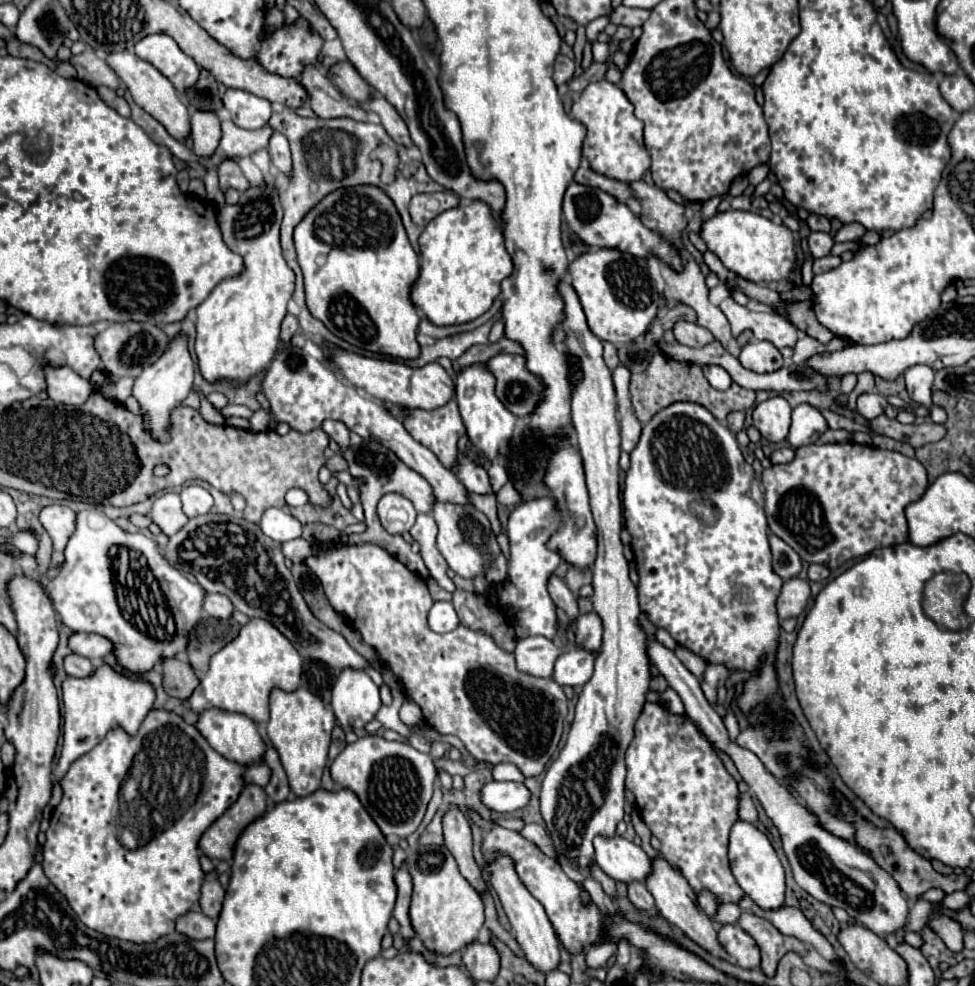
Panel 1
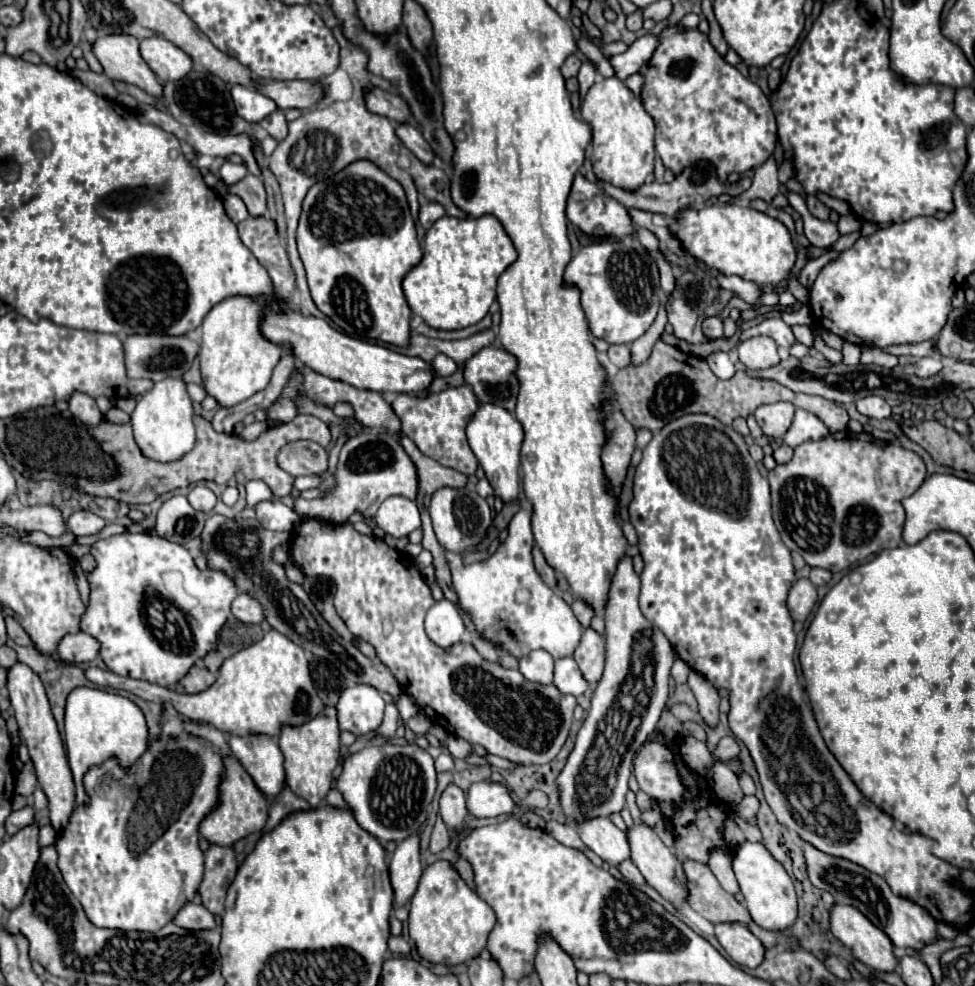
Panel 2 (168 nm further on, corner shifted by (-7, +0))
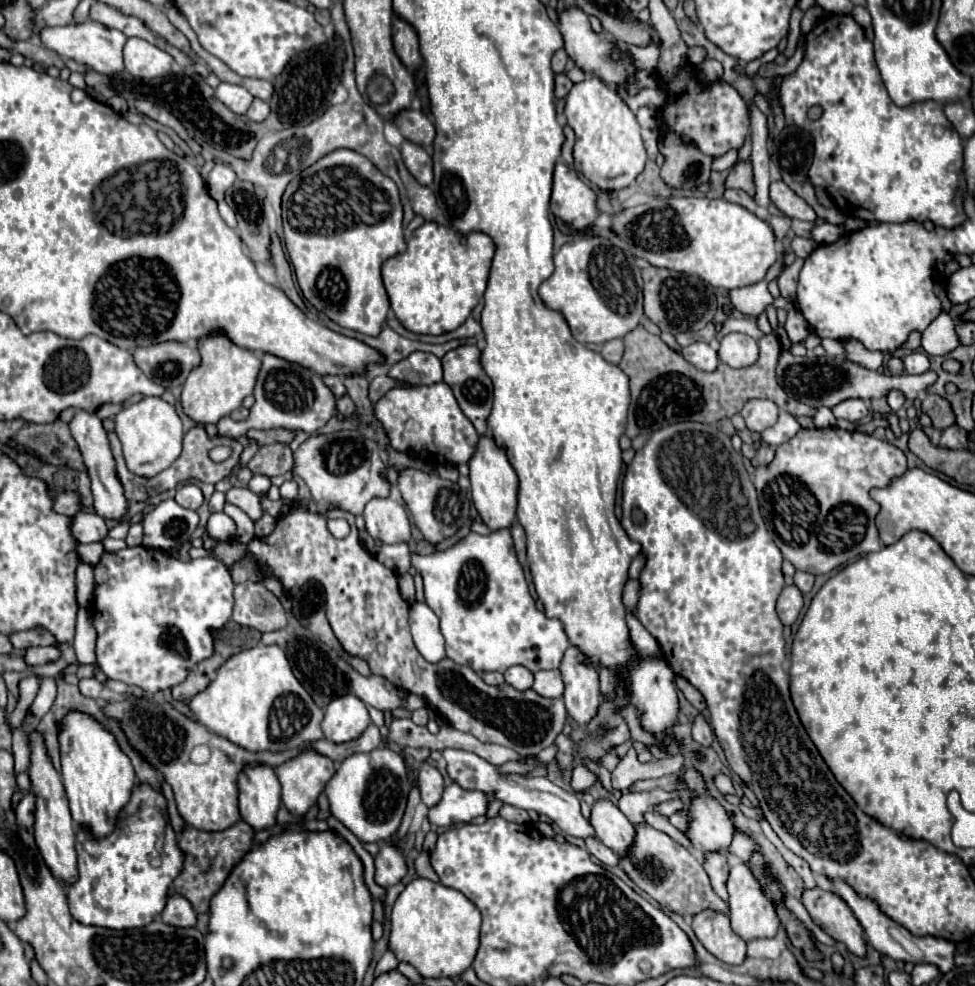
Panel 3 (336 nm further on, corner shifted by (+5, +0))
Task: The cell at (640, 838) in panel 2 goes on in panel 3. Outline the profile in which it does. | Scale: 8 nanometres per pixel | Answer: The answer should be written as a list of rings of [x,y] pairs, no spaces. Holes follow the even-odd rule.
[[[610,799],[594,801],[590,825],[594,827],[596,837],[616,855],[624,853],[624,849],[632,845],[632,837],[636,835],[634,825],[626,819],[626,815]]]

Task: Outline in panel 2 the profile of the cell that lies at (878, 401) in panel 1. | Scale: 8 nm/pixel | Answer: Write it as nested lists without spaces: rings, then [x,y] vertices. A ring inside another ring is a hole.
[[[870,395],[870,397],[856,401],[856,407],[862,415],[872,417],[872,419],[888,419],[892,413],[890,405],[882,397],[876,397],[876,395]]]

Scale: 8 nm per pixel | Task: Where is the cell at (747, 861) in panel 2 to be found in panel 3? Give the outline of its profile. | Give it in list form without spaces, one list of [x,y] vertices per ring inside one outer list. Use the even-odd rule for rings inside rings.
[[[734,863],[730,869],[728,877],[728,907],[730,907],[730,925],[732,931],[744,939],[744,941],[754,941],[754,939],[770,939],[778,933],[780,929],[780,919],[776,913],[776,905],[764,895],[760,883],[756,877],[752,877],[752,871],[748,869],[746,863]]]

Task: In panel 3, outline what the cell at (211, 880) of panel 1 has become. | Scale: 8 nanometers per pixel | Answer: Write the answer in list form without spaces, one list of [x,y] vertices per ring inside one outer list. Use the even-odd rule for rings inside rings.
[[[238,821],[224,831],[200,831],[192,825],[184,825],[184,831],[178,839],[178,847],[184,853],[184,867],[172,881],[172,887],[176,889],[176,893],[180,893],[192,903],[196,913],[208,913],[210,899],[224,885],[230,871],[252,849],[252,841],[254,841],[254,829],[244,821]]]

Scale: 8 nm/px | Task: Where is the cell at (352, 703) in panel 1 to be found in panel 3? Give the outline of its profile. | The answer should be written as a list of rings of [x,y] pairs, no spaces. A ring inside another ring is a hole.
[[[344,695],[334,699],[326,707],[322,731],[324,737],[332,743],[348,743],[358,739],[368,723],[370,715],[366,711],[366,705],[354,695]]]

